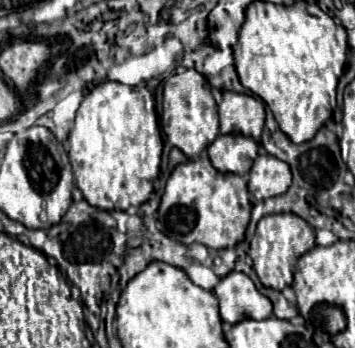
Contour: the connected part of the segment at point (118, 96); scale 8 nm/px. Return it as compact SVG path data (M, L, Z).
M102 82L98 86L94 86L82 100L78 112L76 112L76 122L74 122L74 128L70 130L68 136L68 158L70 164L72 164L72 170L74 170L74 180L78 180L78 188L84 196L84 200L96 208L102 208L102 210L128 210L128 206L140 206L144 204L150 194L154 191L154 178L158 176L158 170L160 168L160 154L163 151L163 140L160 136L160 126L158 126L158 116L156 116L156 106L154 94L144 86L128 86L120 84L120 82Z

